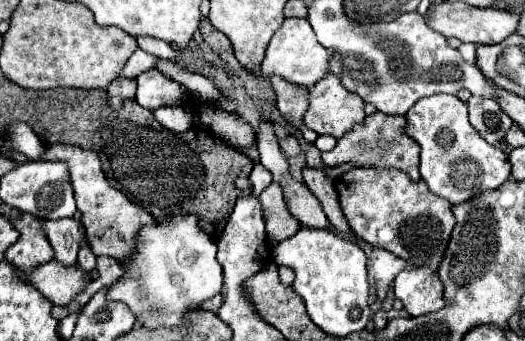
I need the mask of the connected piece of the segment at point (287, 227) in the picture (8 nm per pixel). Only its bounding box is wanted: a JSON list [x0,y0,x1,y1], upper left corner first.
[258,183,300,241]

